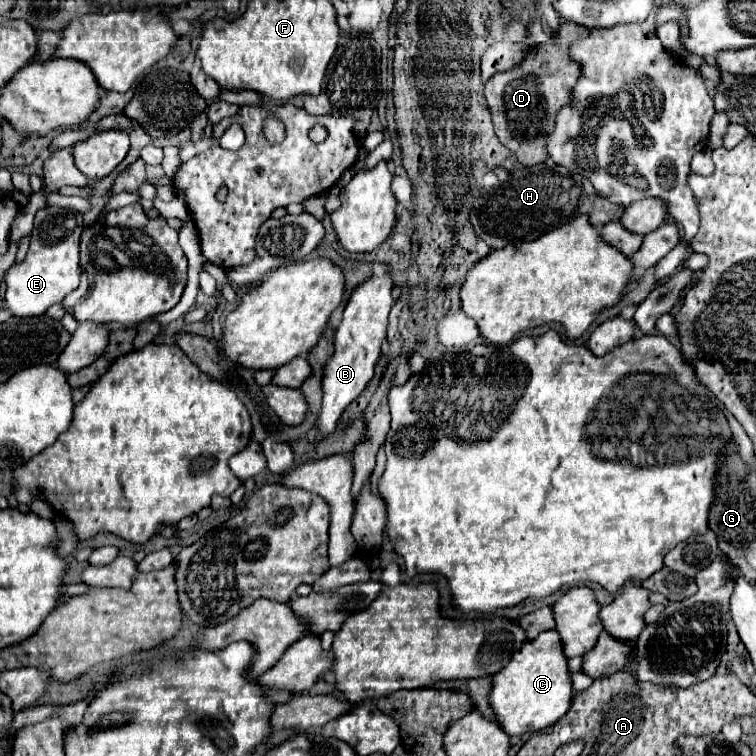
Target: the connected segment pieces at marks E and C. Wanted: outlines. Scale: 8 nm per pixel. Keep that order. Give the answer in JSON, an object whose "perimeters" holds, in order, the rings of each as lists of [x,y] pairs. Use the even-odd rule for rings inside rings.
{"perimeters":[[[[45,206],[35,214],[35,228],[31,232],[31,246],[23,262],[5,272],[5,304],[13,316],[41,316],[49,306],[61,302],[71,290],[79,286],[79,236],[83,216],[71,208]]],[[[547,630],[537,638],[527,640],[509,660],[509,664],[493,676],[493,686],[489,692],[489,706],[495,712],[495,722],[509,732],[509,736],[521,736],[525,732],[535,732],[553,726],[571,704],[571,678],[567,672],[567,660],[561,656],[561,640],[557,640],[557,632]]]]}

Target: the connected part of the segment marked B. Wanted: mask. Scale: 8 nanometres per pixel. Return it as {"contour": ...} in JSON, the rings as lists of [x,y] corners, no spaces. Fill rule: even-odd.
{"contour":[[[373,276],[361,286],[357,286],[351,294],[351,300],[345,306],[341,324],[335,330],[335,352],[323,366],[323,400],[321,410],[317,418],[317,438],[329,436],[329,432],[335,432],[337,420],[345,412],[345,408],[367,388],[369,380],[373,378],[375,362],[381,354],[381,344],[387,338],[387,326],[389,326],[389,310],[393,306],[393,282],[389,276]]]}

